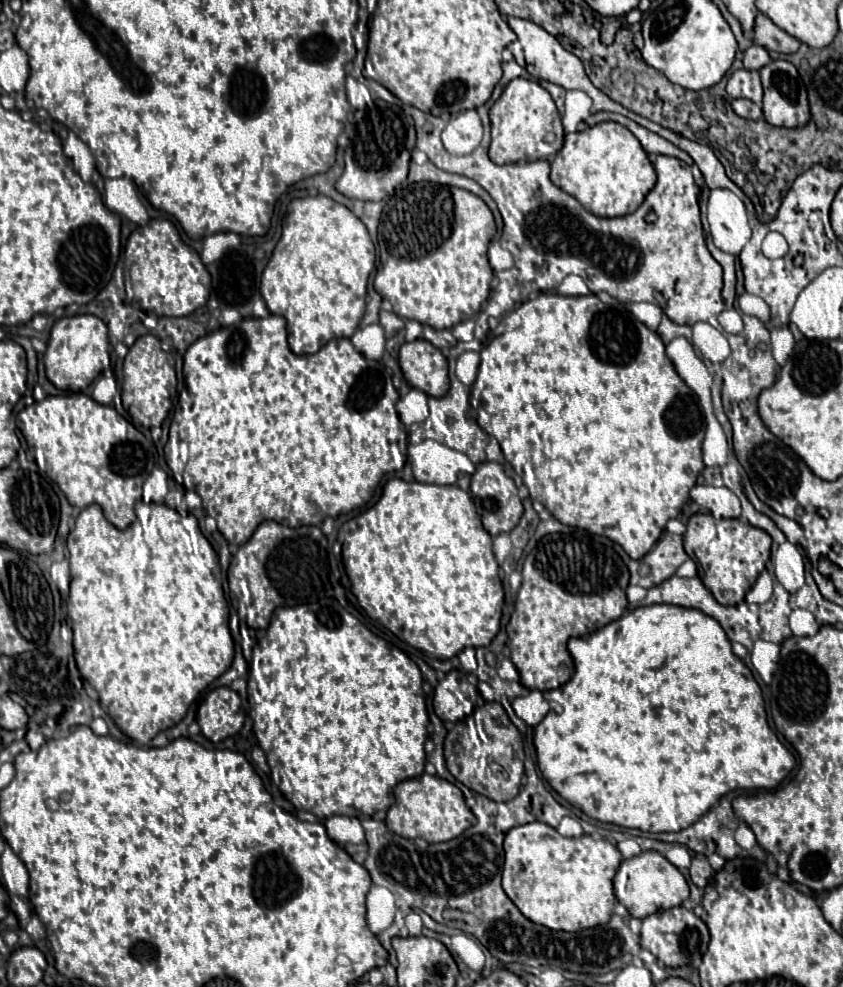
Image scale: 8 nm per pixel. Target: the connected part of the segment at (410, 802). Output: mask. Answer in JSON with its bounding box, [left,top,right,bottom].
[386,773,476,843]

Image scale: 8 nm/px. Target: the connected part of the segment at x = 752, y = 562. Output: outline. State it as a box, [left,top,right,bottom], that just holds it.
[684,513,772,605]

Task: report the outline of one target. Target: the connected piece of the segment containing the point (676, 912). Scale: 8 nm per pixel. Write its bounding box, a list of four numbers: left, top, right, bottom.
[640,905,710,967]

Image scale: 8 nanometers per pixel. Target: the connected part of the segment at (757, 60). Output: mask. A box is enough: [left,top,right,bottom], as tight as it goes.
[744,45,770,69]

